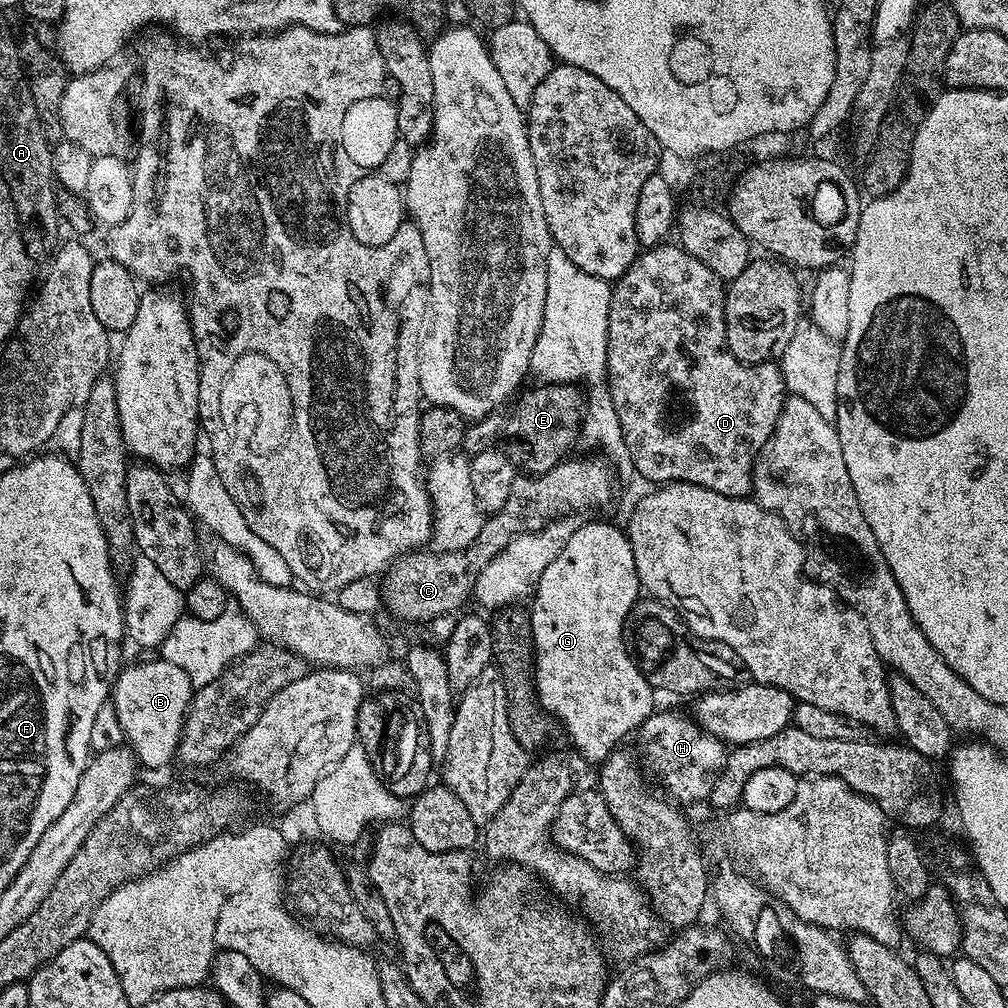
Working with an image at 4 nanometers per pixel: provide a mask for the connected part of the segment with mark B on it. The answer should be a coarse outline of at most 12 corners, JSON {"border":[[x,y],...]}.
{"border":[[169,660],[115,677],[110,708],[143,767],[177,759],[194,685]]}

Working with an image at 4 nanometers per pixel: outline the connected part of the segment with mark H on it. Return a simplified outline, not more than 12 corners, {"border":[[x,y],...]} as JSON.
{"border":[[653,711],[634,740],[681,805],[707,801],[729,749],[691,715]]}

